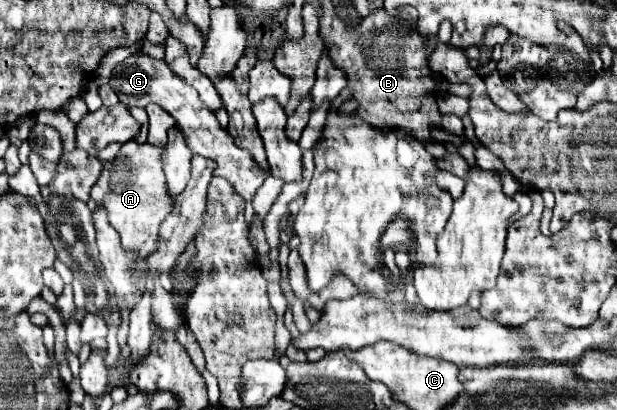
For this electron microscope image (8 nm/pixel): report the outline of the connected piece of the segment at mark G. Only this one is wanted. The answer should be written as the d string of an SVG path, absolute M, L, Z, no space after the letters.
M143 53L133 55L113 69L109 85L113 87L113 91L117 93L121 103L125 103L127 107L147 107L149 103L163 107L171 117L175 117L191 151L213 159L217 163L213 173L217 177L227 179L245 201L253 199L257 187L267 177L267 171L257 167L257 163L253 161L253 155L249 151L235 145L235 139L227 131L223 131L215 113L209 111L203 105L203 101L197 97L197 91L193 91L193 87L189 87L181 79L177 79L177 75L173 75L173 71L165 65L165 61L153 59Z

